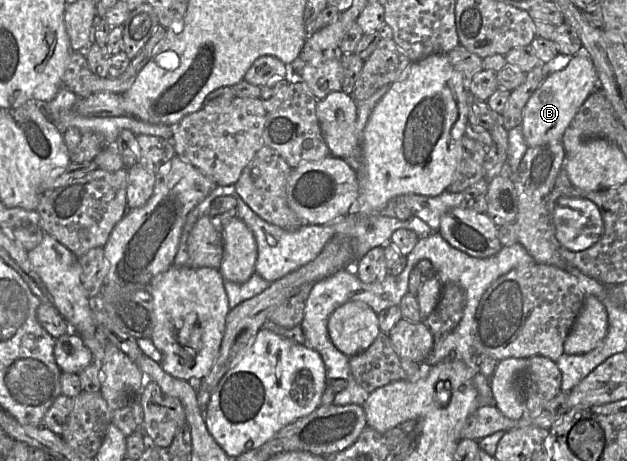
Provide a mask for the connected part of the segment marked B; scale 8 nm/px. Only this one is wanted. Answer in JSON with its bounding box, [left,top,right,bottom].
[522,52,598,147]

